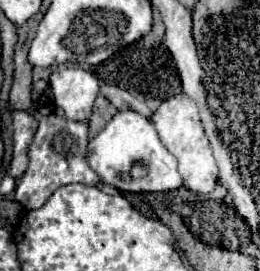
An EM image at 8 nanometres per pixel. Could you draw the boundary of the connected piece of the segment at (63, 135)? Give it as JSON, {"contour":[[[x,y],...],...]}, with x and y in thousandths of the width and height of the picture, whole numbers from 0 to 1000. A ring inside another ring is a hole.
{"contour":[[[208,380],[146,387],[123,410],[123,432],[146,446],[146,476],[131,498],[131,520],[108,557],[108,624],[62,668],[62,742],[92,756],[108,779],[154,771],[215,697],[269,683],[269,675],[315,675],[315,683],[369,683],[385,653],[338,616],[331,594],[331,542],[338,542],[338,461],[292,454],[231,410]]]}

